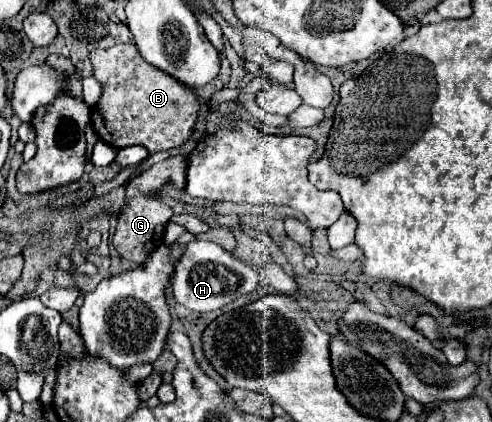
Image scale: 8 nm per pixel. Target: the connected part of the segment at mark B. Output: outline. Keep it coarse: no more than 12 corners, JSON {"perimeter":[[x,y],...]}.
{"perimeter":[[135,45],[91,53],[105,143],[181,147],[197,95]]}

